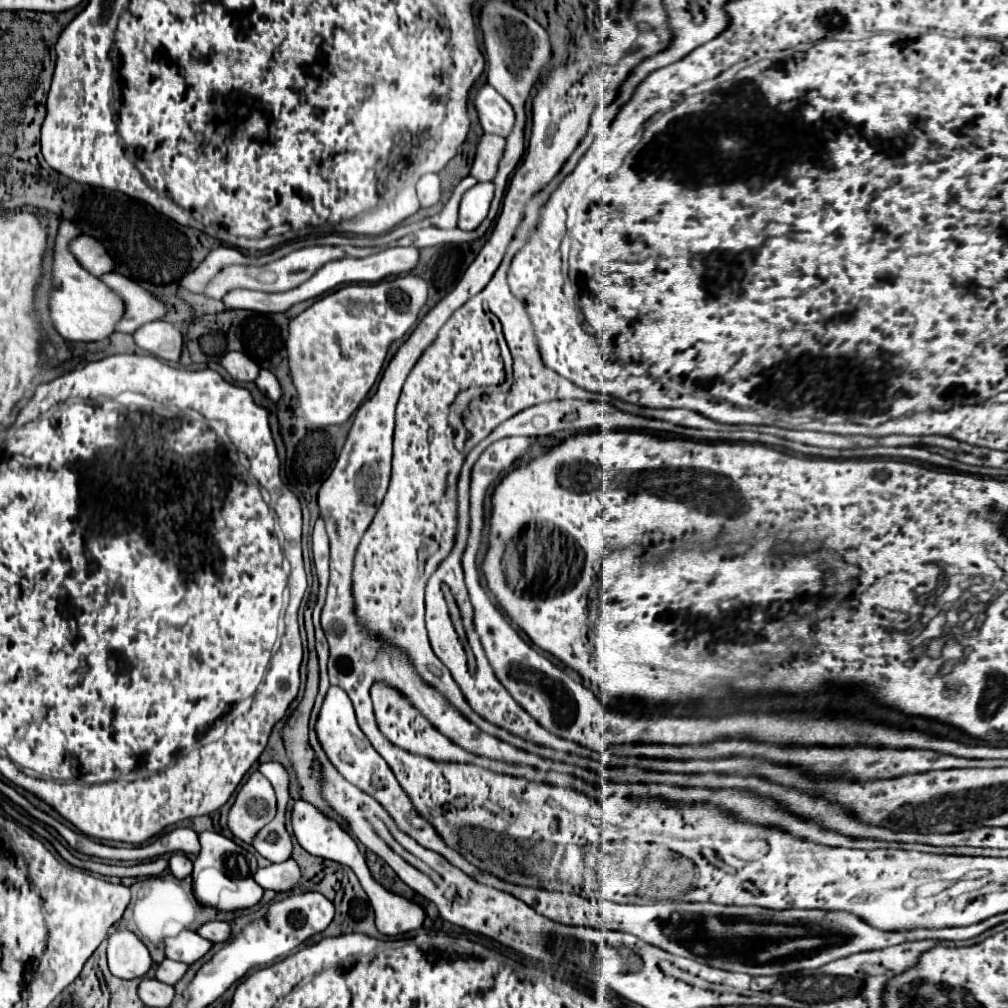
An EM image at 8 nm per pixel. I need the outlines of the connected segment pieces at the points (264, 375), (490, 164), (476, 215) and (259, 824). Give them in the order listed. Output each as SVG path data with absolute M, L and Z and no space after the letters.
M261 371L259 373L259 377L257 377L257 387L259 387L259 391L263 391L269 399L273 399L273 401L279 401L281 399L281 385L279 385L279 381L277 381L277 377L271 373L271 371Z
M483 135L477 145L477 155L471 167L471 175L477 181L493 181L499 169L499 161L505 151L505 139L497 135Z
M477 183L463 195L459 209L459 227L463 231L473 231L483 223L483 219L489 213L493 191L495 191L493 183Z
M255 771L239 789L229 811L229 829L245 843L253 843L255 835L275 817L275 791L267 777Z

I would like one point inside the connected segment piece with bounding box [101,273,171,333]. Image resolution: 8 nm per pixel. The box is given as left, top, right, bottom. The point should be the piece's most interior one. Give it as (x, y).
(142, 307)

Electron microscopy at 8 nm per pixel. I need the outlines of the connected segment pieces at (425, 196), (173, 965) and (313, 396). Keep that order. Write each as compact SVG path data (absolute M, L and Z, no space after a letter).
M429 173L429 175L423 175L417 183L417 195L419 195L419 201L423 207L431 207L431 205L437 205L439 199L441 199L441 181L439 181L439 175L435 173Z
M165 959L157 969L157 981L163 981L167 985L175 985L187 973L187 969L189 969L187 963Z
M407 273L407 275L399 275L391 281L381 281L381 283L346 285L317 299L307 311L291 319L289 339L287 339L291 377L297 387L305 419L313 427L321 429L327 425L341 425L357 411L357 407L363 403L369 389L379 377L389 345L405 337L413 329L425 301L427 301L425 281L421 281L421 277L413 273Z

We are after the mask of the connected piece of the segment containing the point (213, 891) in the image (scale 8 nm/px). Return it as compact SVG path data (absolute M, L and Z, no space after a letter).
M203 831L199 835L201 853L193 863L193 893L201 905L213 907L217 911L239 911L257 905L263 897L263 887L255 883L253 873L257 871L257 859L235 841L213 833Z

